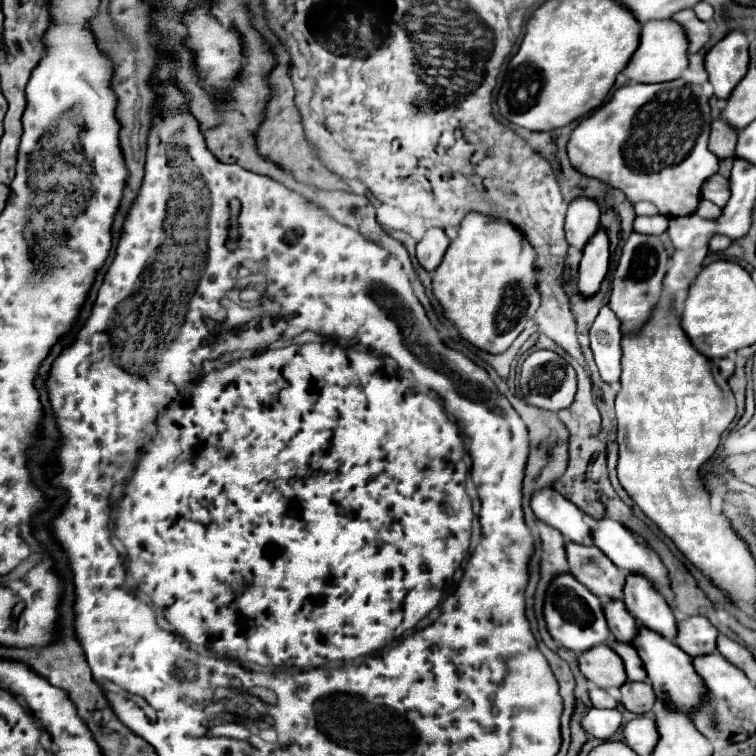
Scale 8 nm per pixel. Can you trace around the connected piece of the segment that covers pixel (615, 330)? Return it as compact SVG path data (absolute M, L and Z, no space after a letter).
M604 306L590 330L590 348L594 352L596 366L606 384L616 386L620 382L620 322L612 316L612 310Z

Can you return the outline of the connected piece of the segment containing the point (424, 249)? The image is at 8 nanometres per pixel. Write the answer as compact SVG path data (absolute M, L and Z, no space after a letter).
M442 228L426 230L424 238L416 246L416 258L418 258L420 266L426 272L436 270L440 266L442 258L444 258L444 252L446 252L448 244L450 244L450 240L448 240L448 236L444 234Z

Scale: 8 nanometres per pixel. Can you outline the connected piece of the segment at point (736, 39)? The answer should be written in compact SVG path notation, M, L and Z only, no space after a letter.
M740 30L728 32L704 58L714 96L726 100L748 70L748 38Z

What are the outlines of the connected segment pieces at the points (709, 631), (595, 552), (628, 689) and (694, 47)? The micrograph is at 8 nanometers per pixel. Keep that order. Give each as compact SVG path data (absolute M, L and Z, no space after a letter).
M690 616L682 622L678 622L678 634L674 642L688 654L688 656L700 656L716 650L716 636L718 630L710 624L704 616Z
M566 542L566 560L570 574L582 582L600 600L620 600L624 588L624 572L620 572L606 554L594 544Z
M624 682L620 686L620 702L634 714L648 714L654 708L656 696L648 682Z
M690 8L676 12L672 16L672 20L678 22L684 28L684 34L688 38L688 50L690 52L698 52L708 42L708 38L710 38L708 24L702 22L702 20L698 20Z

